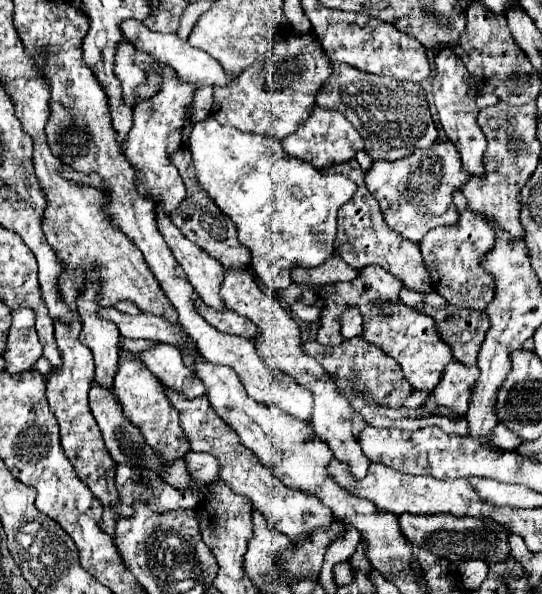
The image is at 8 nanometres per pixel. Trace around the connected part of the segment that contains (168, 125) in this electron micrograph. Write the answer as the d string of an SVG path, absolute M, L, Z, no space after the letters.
M172 68L162 70L162 88L160 92L134 106L134 126L126 138L124 156L136 168L136 188L140 196L148 196L156 206L162 204L164 212L170 216L186 196L184 182L170 162L170 154L176 152L182 144L182 128L188 118L188 106L192 104L196 86L182 82Z

